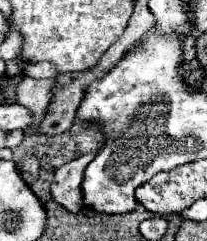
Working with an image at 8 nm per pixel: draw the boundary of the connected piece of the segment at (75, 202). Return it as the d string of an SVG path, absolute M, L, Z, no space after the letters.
M97 152L79 156L61 168L55 170L55 178L51 182L51 196L57 204L67 208L69 212L79 212L83 208L83 196L81 196L81 180L87 164L95 158Z

